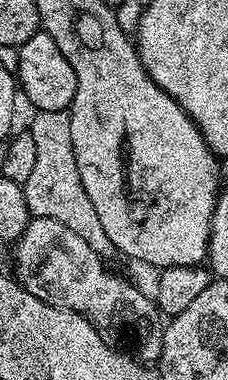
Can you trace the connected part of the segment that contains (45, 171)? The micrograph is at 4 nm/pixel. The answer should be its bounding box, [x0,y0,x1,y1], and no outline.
[23,111,116,259]

